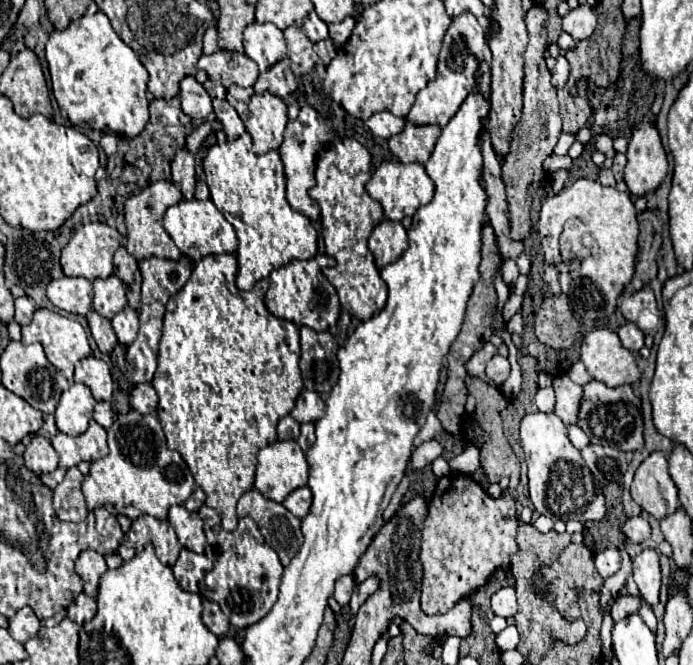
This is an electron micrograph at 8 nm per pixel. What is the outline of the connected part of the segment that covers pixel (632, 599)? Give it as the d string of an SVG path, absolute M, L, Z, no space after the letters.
M614 594L612 596L612 606L610 606L610 614L612 618L618 622L620 618L626 618L628 614L632 612L638 612L638 598L636 596L620 596L620 594Z

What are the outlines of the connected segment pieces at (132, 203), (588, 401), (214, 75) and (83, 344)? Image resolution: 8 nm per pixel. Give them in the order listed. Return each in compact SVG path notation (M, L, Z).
M170 180L154 182L140 194L134 194L126 200L126 204L124 204L124 222L126 222L126 230L128 230L126 248L136 260L142 260L148 256L176 260L182 256L182 252L176 248L176 244L168 236L168 232L162 228L162 216L164 216L166 208L170 208L172 204L178 204L180 200L182 200L182 192Z
M590 380L584 386L584 396L580 400L580 412L578 412L576 424L586 432L586 436L590 438L590 444L612 446L612 448L618 448L624 452L634 452L644 446L642 404L630 386L608 388L606 384L602 384L598 380Z
M220 50L198 60L198 68L204 70L214 82L220 82L224 88L236 84L242 88L254 86L258 78L258 66L244 52Z
M39 308L34 312L31 323L21 327L22 339L24 344L40 343L44 346L46 358L68 378L68 382L72 382L72 374L74 374L74 364L84 358L90 356L90 345L88 334L80 322L64 318L52 310Z

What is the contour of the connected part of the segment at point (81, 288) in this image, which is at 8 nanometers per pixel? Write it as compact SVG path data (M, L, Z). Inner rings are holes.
M60 278L48 284L50 302L70 314L86 316L92 308L92 284L86 278Z

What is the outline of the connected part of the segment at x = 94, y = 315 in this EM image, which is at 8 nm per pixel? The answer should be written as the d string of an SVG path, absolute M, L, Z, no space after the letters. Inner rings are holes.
M90 310L90 314L88 314L88 326L90 326L90 332L92 332L92 336L94 336L100 352L104 352L104 354L112 352L112 348L114 348L114 344L118 340L116 340L116 334L114 334L114 328L112 328L110 320L104 318L104 316L100 316L96 310Z

